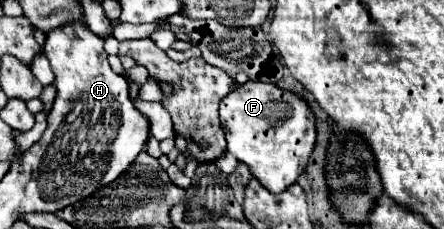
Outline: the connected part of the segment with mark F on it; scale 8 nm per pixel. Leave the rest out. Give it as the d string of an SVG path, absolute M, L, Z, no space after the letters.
M248 81L222 99L220 121L226 133L228 153L246 163L250 173L270 193L282 193L306 169L316 143L316 129L314 115L298 95L272 83Z

